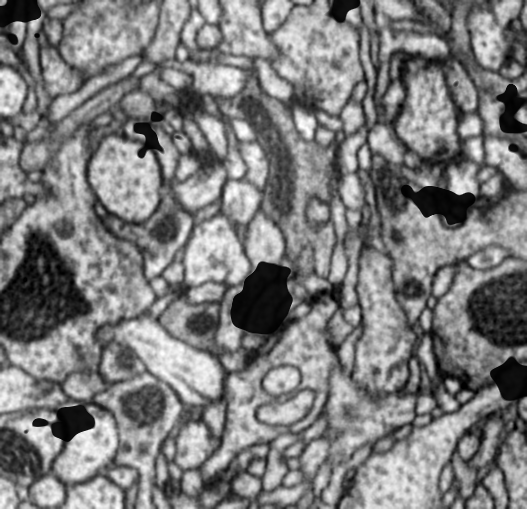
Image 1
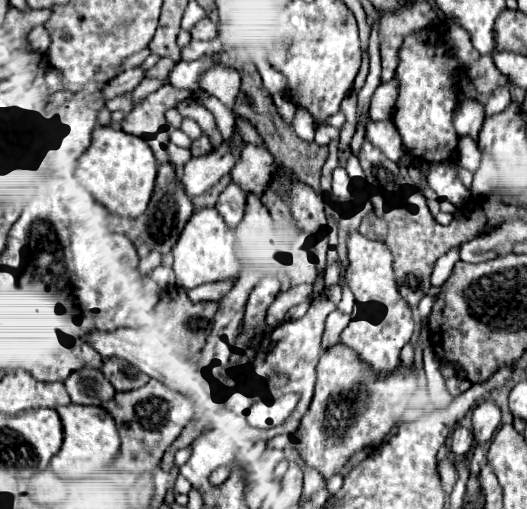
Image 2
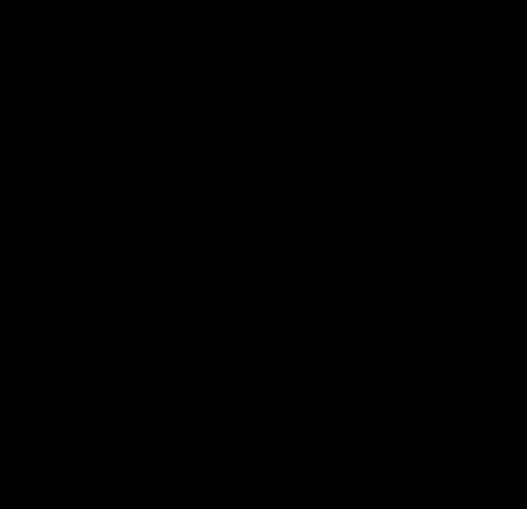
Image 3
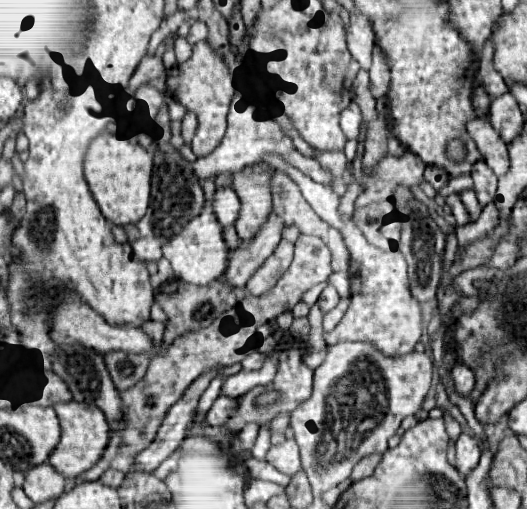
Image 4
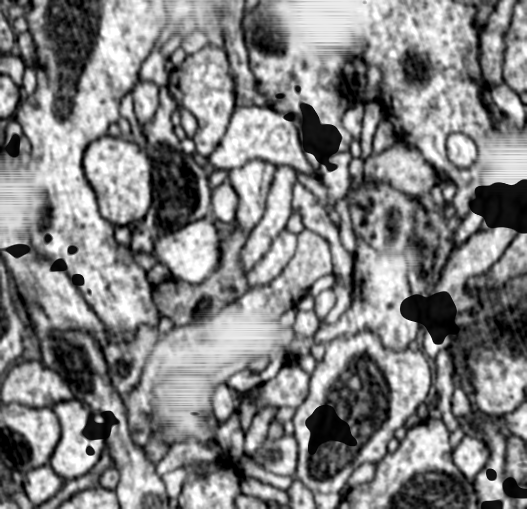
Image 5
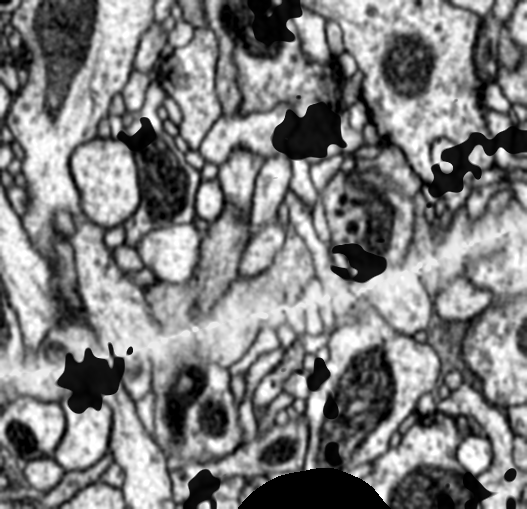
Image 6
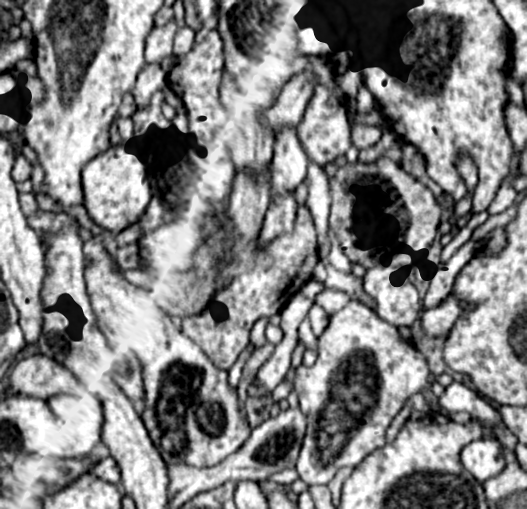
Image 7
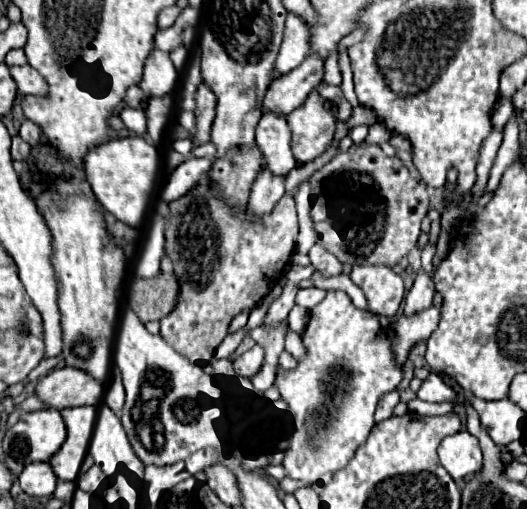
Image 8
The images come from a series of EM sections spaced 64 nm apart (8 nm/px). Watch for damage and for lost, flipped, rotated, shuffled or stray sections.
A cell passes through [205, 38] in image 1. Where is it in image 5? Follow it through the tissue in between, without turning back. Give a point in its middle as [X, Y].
[195, 42]

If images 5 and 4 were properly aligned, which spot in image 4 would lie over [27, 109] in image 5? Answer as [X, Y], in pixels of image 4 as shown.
[26, 110]

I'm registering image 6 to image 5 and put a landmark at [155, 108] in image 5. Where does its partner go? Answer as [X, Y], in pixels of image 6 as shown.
[145, 105]

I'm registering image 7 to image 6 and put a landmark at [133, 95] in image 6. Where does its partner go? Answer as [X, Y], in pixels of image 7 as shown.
[142, 99]

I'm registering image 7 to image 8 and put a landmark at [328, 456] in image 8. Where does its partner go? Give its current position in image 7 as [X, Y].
[342, 453]

